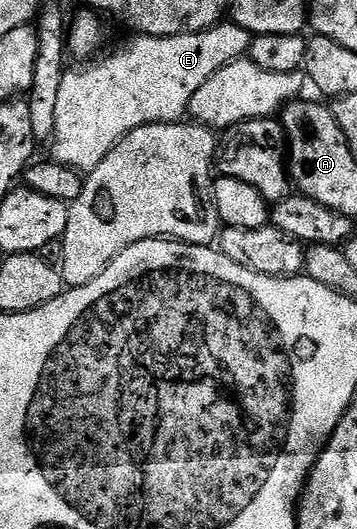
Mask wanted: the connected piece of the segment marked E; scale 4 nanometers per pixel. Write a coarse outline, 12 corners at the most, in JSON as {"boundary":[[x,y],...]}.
{"boundary":[[252,33],[135,35],[68,68],[50,156],[90,171],[182,122]]}

